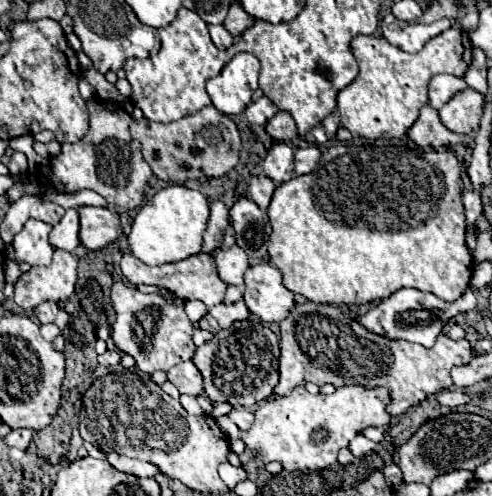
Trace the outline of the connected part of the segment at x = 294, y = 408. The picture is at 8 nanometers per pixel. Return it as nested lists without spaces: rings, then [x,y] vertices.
[[[354,384],[354,386],[342,386],[330,396],[324,396],[324,394],[314,396],[304,386],[296,386],[290,396],[271,397],[266,402],[262,402],[254,412],[256,420],[254,420],[250,430],[240,430],[225,415],[215,420],[229,439],[238,437],[244,440],[246,448],[252,450],[256,454],[256,458],[260,458],[264,464],[266,462],[280,462],[286,470],[310,470],[310,472],[314,472],[314,470],[324,470],[324,468],[332,466],[336,462],[338,450],[346,448],[348,442],[360,430],[364,430],[368,426],[388,426],[392,416],[386,412],[386,400],[390,400],[386,388],[366,390],[366,388],[358,388]]]

